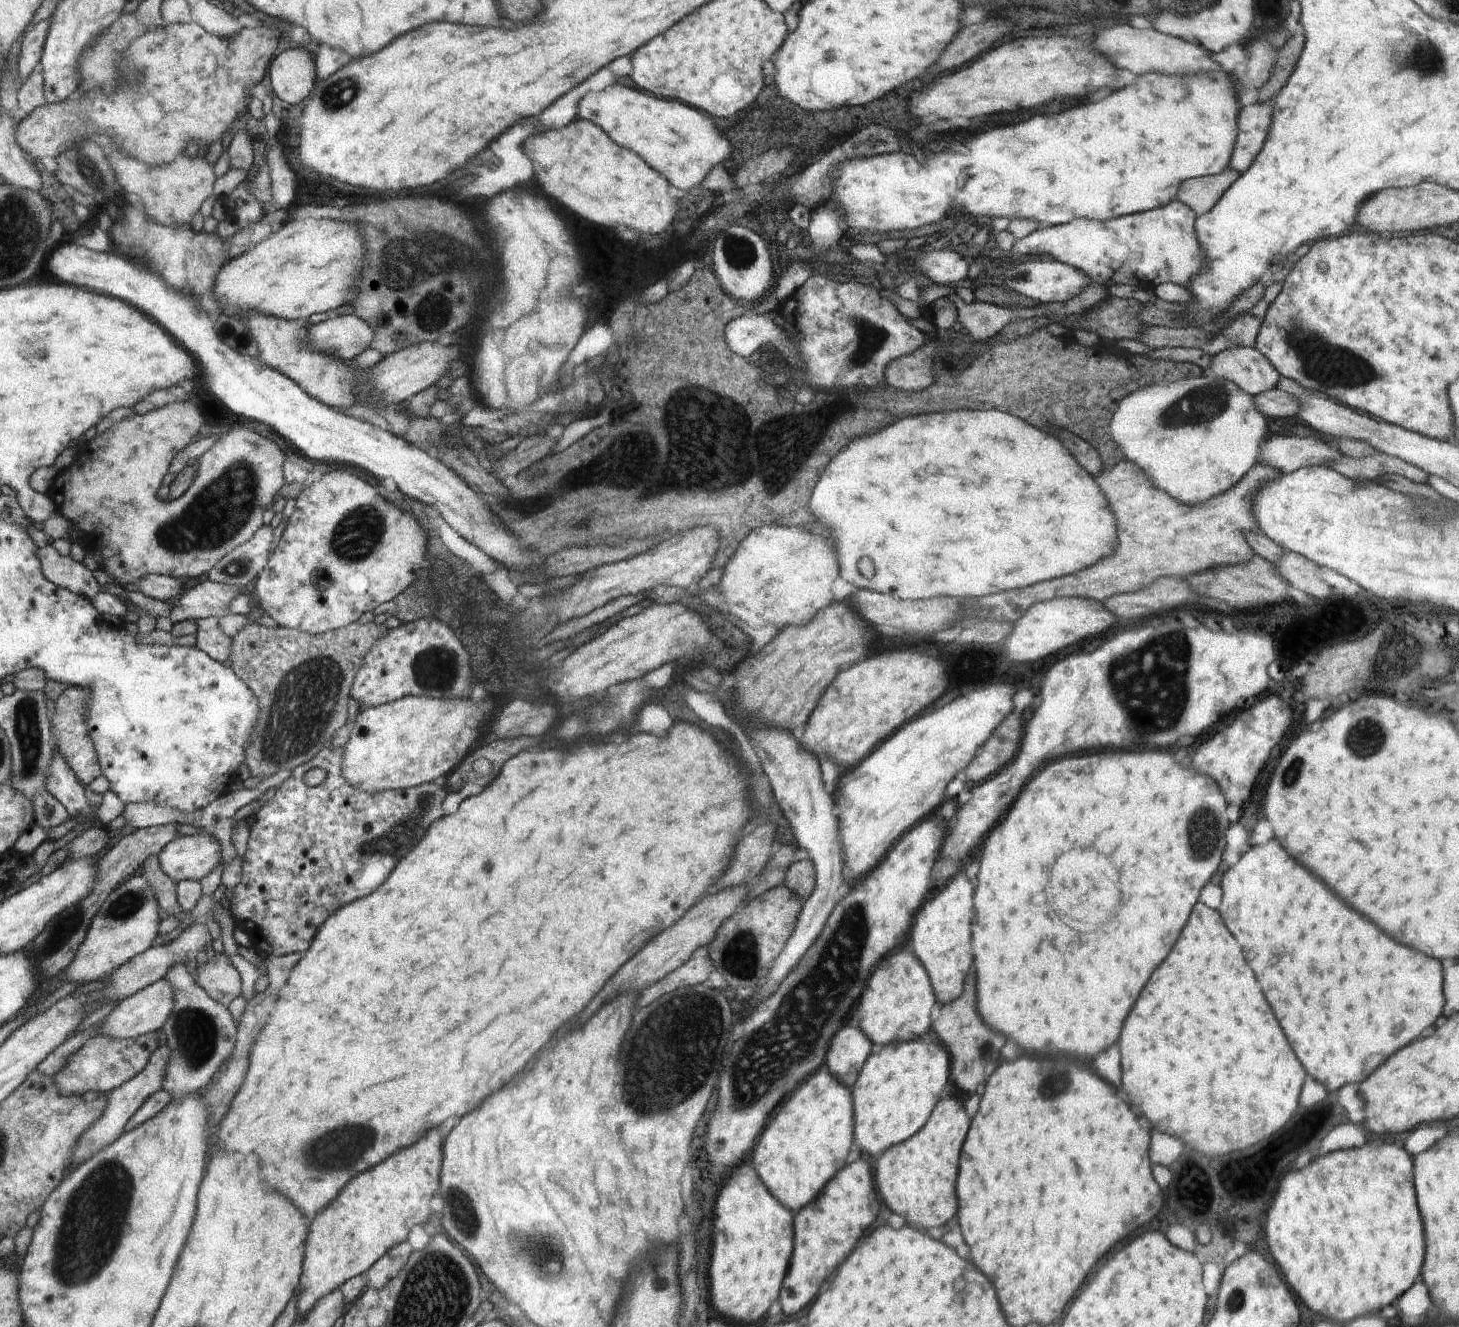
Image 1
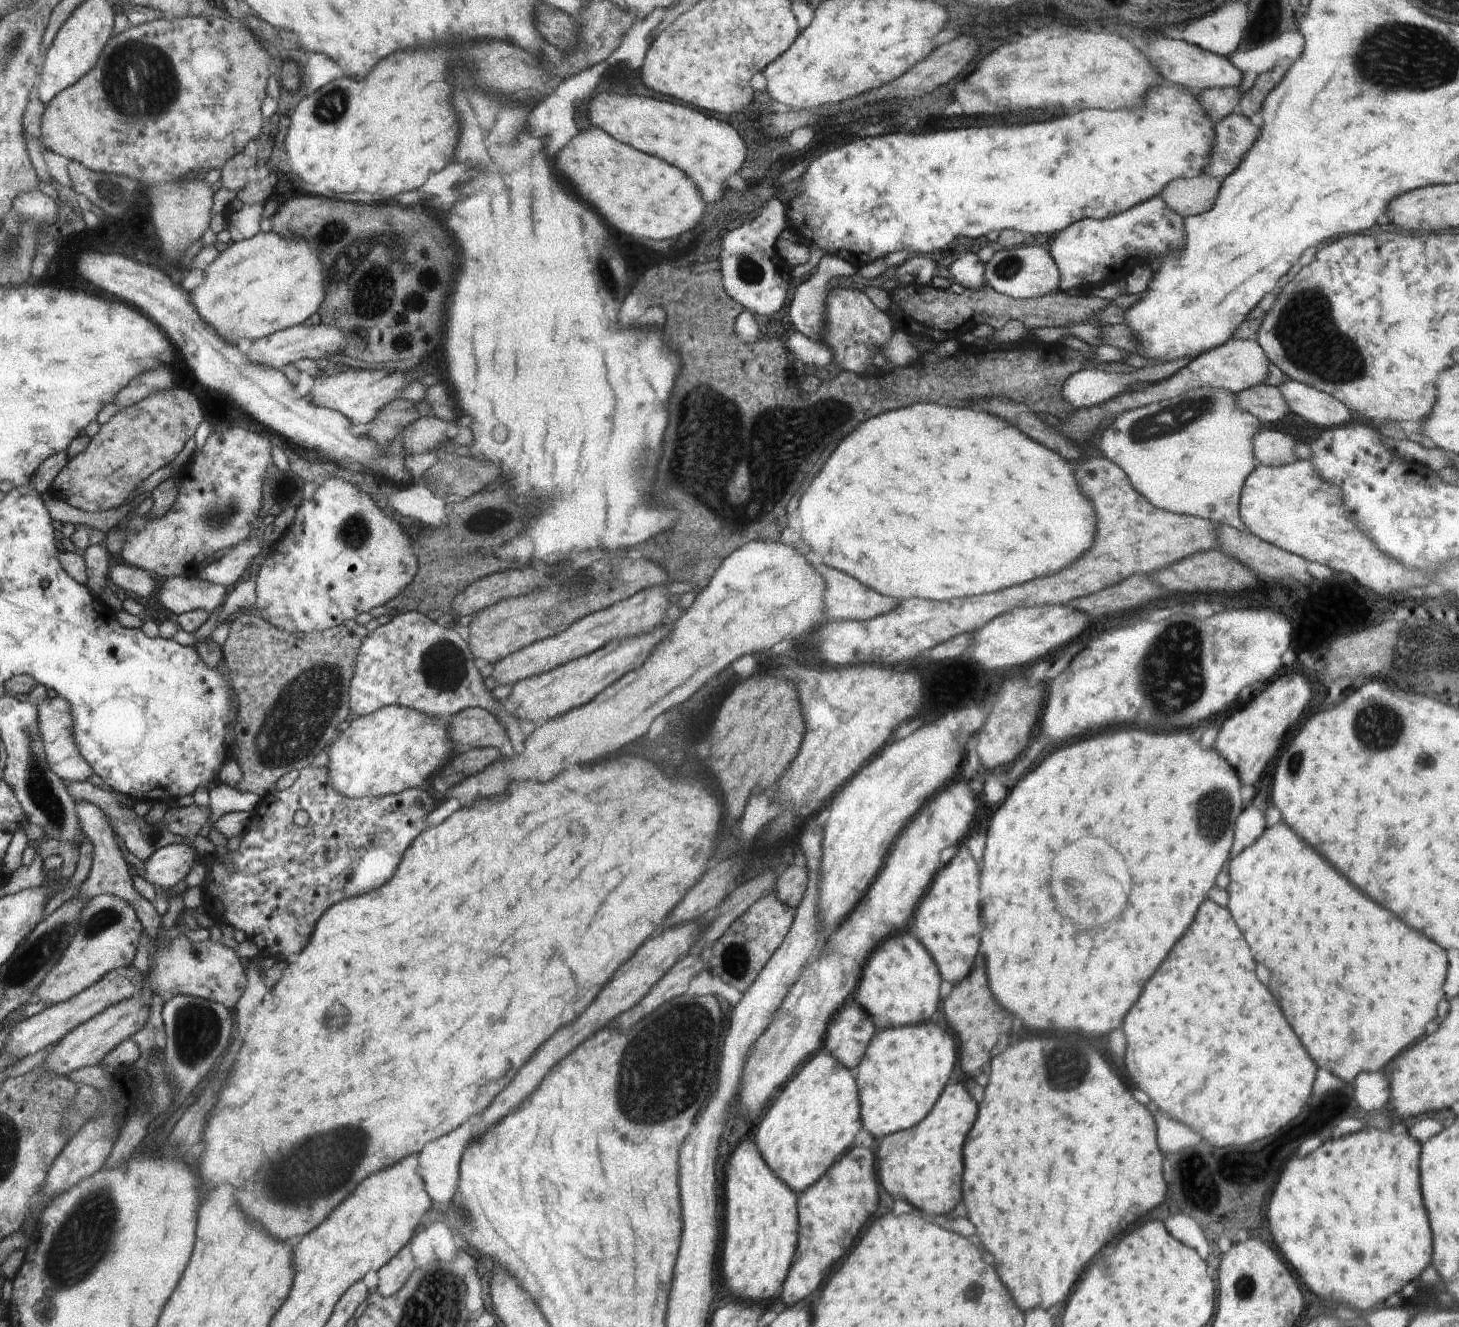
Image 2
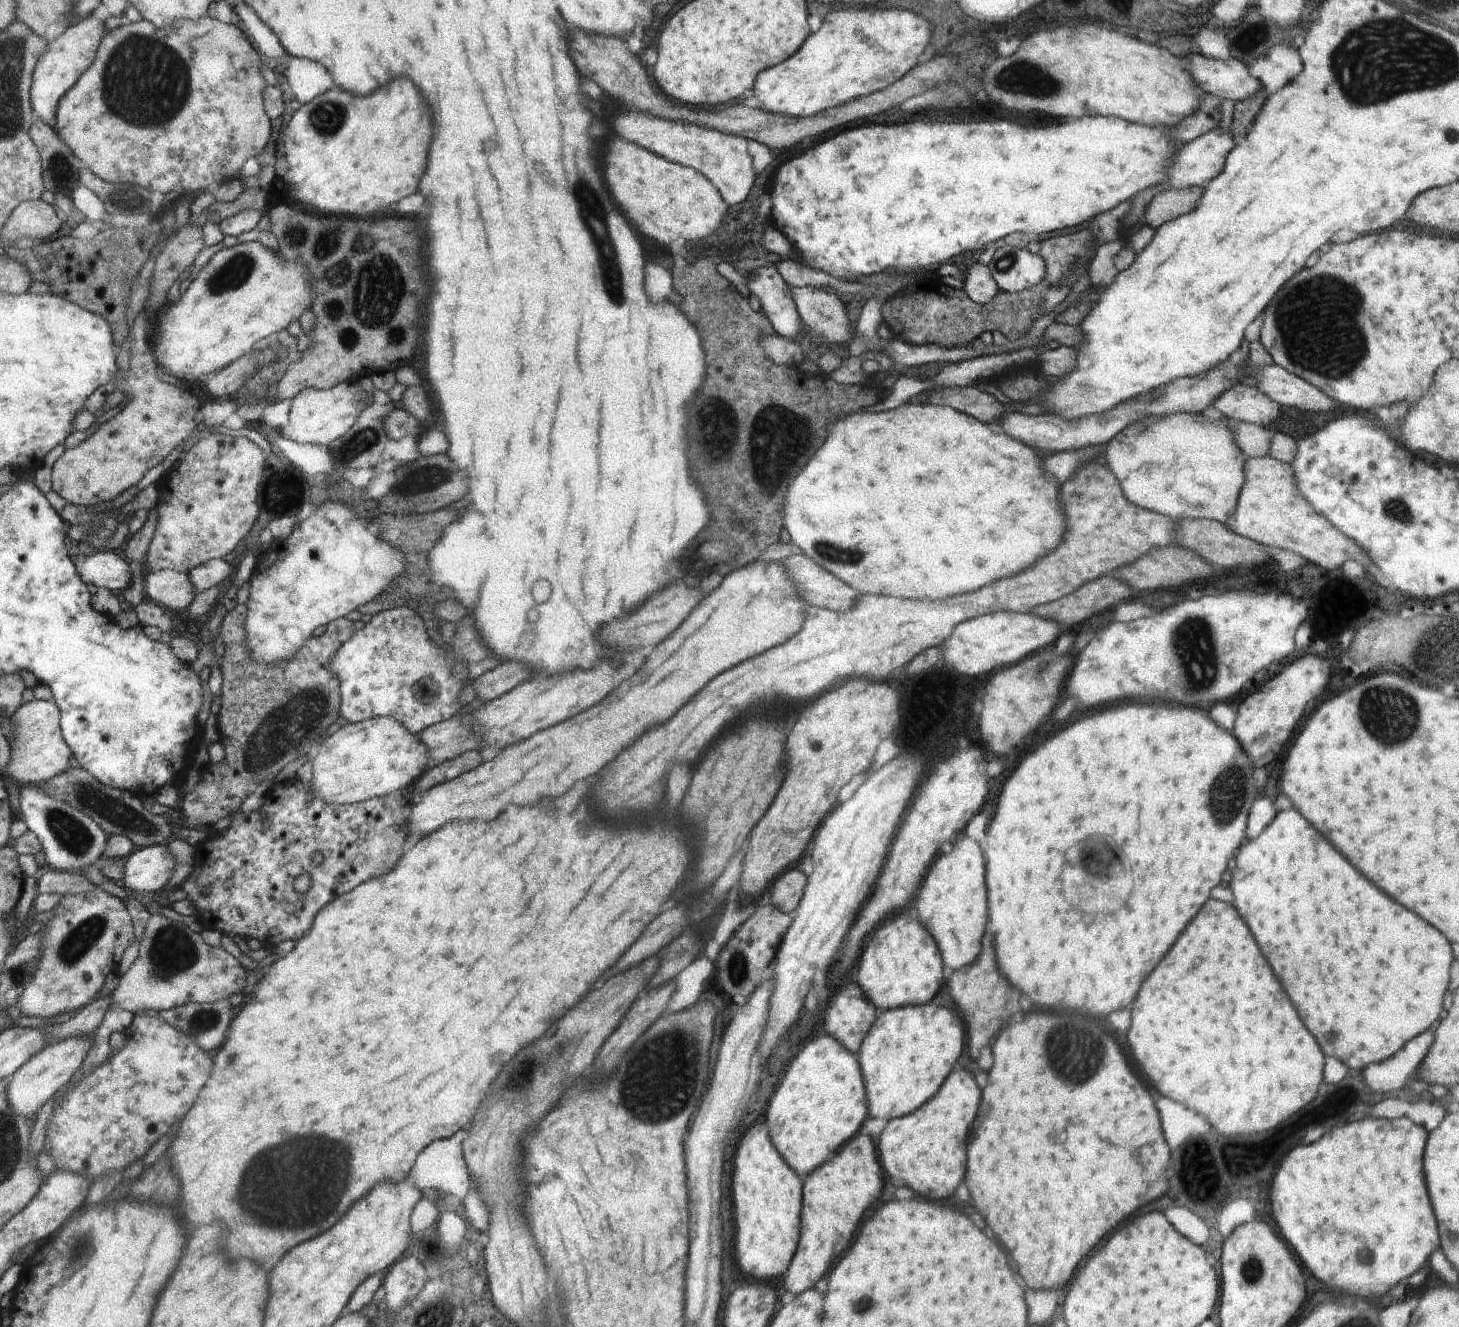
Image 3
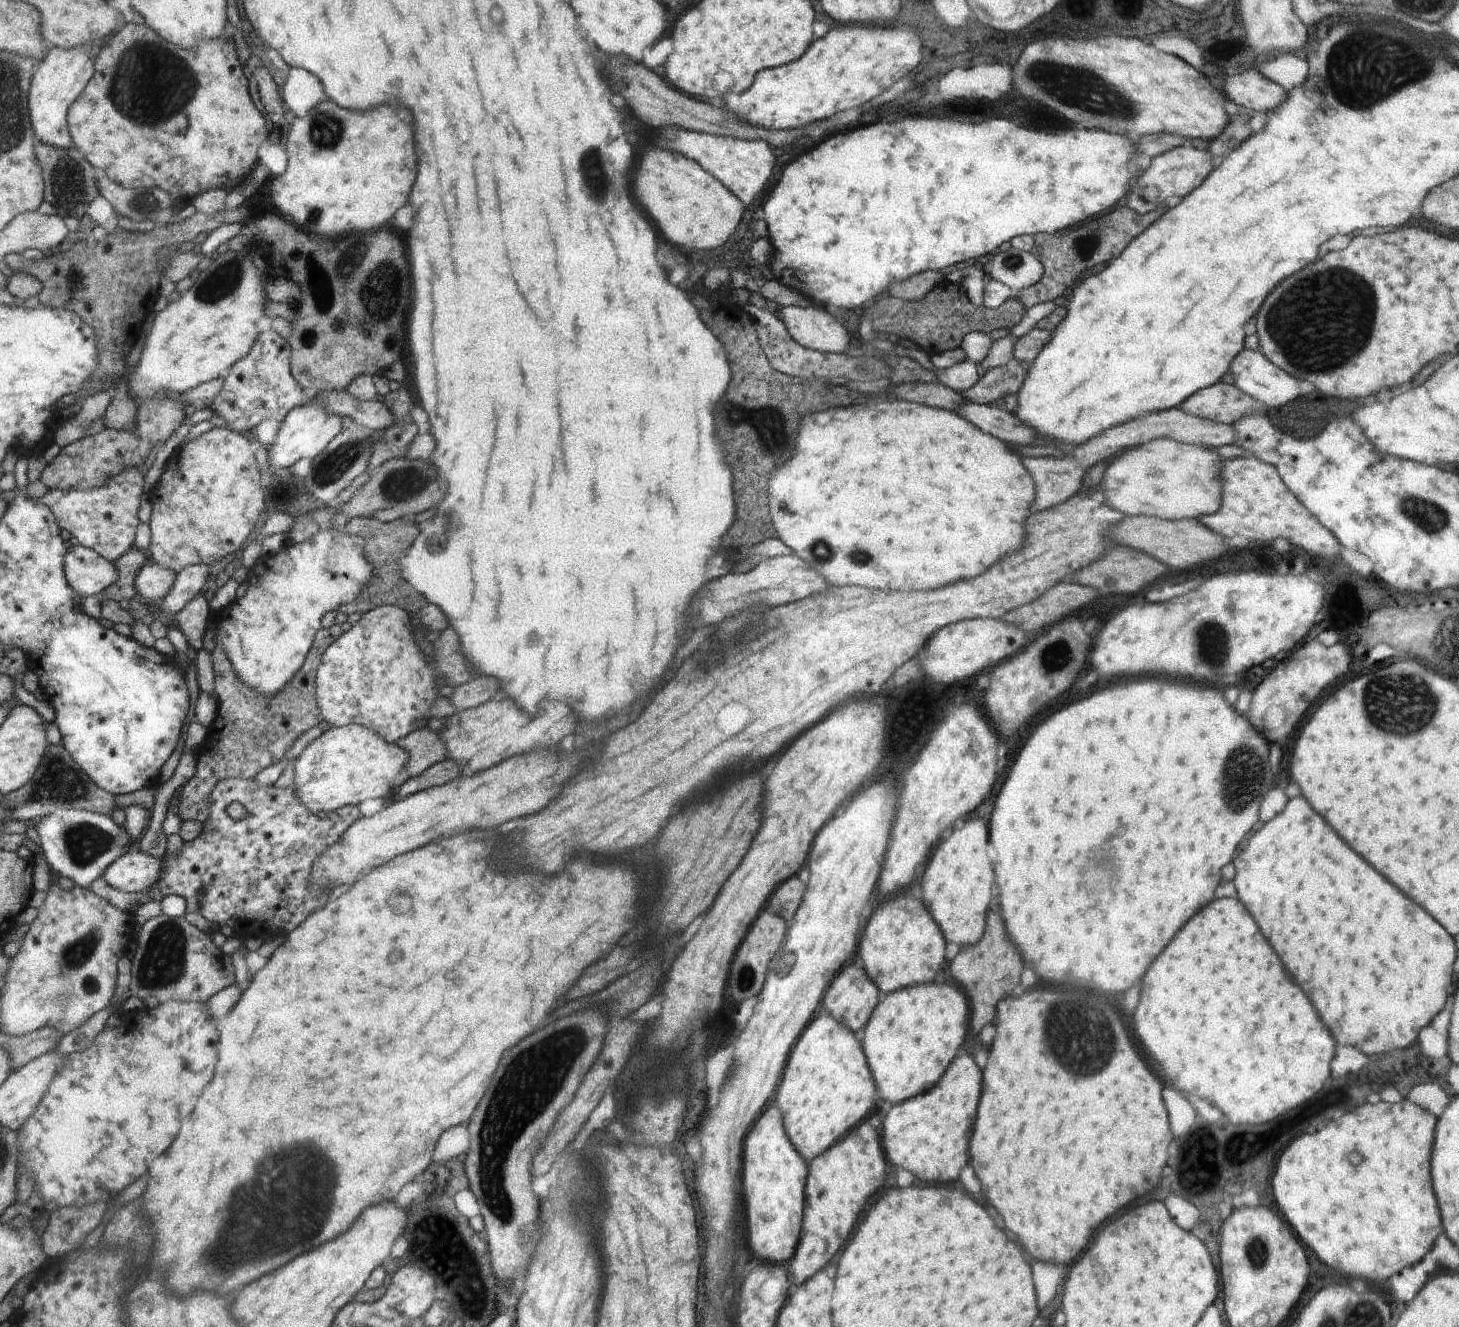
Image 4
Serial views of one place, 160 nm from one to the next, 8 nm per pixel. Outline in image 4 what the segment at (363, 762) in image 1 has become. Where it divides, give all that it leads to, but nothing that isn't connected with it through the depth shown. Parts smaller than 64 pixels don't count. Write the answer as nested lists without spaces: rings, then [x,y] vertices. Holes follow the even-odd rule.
[[[348,725],[326,729],[299,754],[294,766],[294,786],[311,813],[332,812],[357,805],[368,798],[383,798],[392,790],[392,780],[408,762],[406,749],[385,741],[374,729]]]

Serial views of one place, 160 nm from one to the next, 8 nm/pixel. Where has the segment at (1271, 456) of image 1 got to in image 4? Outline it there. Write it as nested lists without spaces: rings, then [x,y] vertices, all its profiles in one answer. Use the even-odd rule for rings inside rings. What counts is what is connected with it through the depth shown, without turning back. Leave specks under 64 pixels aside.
[[[1179,407],[1154,412],[1141,412],[1128,422],[1108,427],[1100,434],[1089,438],[1069,449],[1062,458],[1056,457],[1025,457],[1022,464],[1029,470],[1035,482],[1035,499],[1031,512],[1041,511],[1067,501],[1073,494],[1083,488],[1083,480],[1088,471],[1102,460],[1116,456],[1120,450],[1140,446],[1155,438],[1171,438],[1176,442],[1202,445],[1208,449],[1218,448],[1224,444],[1235,444],[1239,440],[1237,430],[1229,424],[1214,422],[1183,411]]]

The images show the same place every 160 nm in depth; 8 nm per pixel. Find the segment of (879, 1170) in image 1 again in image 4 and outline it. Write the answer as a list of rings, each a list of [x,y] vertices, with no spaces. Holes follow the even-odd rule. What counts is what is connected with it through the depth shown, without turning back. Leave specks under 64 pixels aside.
[[[968,1054],[957,1055],[937,1085],[917,1097],[895,1104],[882,1124],[885,1157],[898,1168],[926,1182],[954,1182],[968,1164],[968,1140],[976,1122],[982,1072]]]

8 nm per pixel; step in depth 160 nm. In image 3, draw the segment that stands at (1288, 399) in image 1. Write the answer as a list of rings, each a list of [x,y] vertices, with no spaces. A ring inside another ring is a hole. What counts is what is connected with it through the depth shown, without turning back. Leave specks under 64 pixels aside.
[[[1234,384],[1222,392],[1210,407],[1210,412],[1228,420],[1243,421],[1265,427],[1280,416],[1281,406],[1272,402],[1256,386]]]

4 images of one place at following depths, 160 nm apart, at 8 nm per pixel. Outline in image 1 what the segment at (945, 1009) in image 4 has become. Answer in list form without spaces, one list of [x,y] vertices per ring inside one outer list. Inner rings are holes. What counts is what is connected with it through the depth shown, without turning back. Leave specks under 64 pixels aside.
[[[933,1036],[872,1050],[850,1089],[857,1147],[862,1153],[878,1156],[914,1136],[927,1124],[950,1078],[950,1054]]]

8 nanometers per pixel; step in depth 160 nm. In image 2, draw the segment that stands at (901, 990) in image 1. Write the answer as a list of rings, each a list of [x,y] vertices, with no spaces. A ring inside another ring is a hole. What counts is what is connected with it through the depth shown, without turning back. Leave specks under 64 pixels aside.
[[[896,932],[878,944],[869,957],[853,1000],[869,1015],[877,1029],[918,1025],[938,1019],[942,982],[938,968],[916,935]]]

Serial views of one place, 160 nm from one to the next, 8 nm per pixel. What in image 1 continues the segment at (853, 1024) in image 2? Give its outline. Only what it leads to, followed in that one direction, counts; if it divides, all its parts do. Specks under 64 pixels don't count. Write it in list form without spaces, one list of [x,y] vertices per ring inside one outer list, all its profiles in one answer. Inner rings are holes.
[[[842,1025],[833,1036],[827,1055],[827,1067],[850,1090],[875,1047],[860,1027]]]

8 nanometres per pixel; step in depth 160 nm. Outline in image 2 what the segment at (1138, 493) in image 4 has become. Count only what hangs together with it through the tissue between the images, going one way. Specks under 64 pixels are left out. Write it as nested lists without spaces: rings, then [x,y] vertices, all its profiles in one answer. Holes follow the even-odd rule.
[[[1206,386],[1176,398],[1162,398],[1160,402],[1128,410],[1107,426],[1096,446],[1107,459],[1124,470],[1134,490],[1150,504],[1171,513],[1202,517],[1250,533],[1240,518],[1239,500],[1245,480],[1258,464],[1252,438],[1262,424],[1256,416],[1236,406],[1236,396]]]

